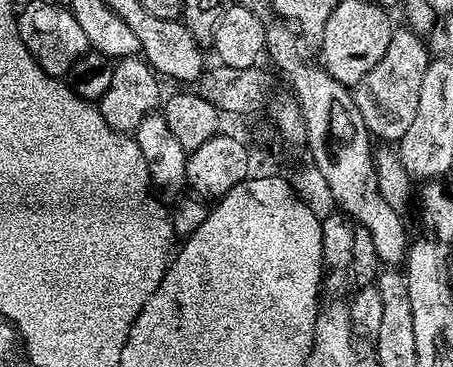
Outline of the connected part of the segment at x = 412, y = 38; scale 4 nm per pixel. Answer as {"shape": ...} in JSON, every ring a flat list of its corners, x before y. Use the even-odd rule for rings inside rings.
{"shape":[[394,28,391,43,387,43,383,59,379,59,379,63,375,63,375,67,371,67,371,71,367,71,367,75,363,75,363,79,359,79,359,83,352,86,355,107,359,107,359,115,363,115,365,128,376,140,378,137,378,142,400,143,403,135,407,135,407,127,411,127,411,122,415,120,415,111,419,107,419,87,423,87,423,75,431,60,425,41,426,38,422,34,411,28]]}

